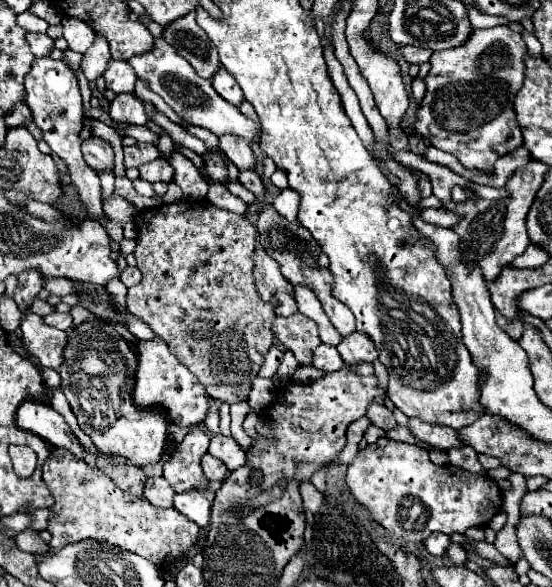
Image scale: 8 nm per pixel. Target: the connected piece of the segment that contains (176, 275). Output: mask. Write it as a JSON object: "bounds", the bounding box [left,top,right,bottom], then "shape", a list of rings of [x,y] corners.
{"bounds":[126,202,276,404],"shape":[[[172,202],[172,204],[162,204],[158,208],[150,208],[150,210],[142,210],[138,212],[138,218],[136,218],[136,226],[138,226],[138,238],[136,238],[136,250],[134,250],[134,256],[136,256],[136,262],[138,262],[138,268],[142,272],[142,282],[132,286],[128,290],[128,296],[126,296],[126,304],[128,304],[128,310],[140,318],[142,322],[146,322],[162,340],[166,340],[170,344],[170,348],[174,348],[174,354],[182,356],[182,364],[188,366],[188,370],[202,382],[202,386],[206,388],[206,392],[222,402],[228,402],[228,404],[234,404],[234,402],[240,402],[240,400],[246,400],[250,388],[252,388],[252,380],[256,378],[262,362],[264,362],[264,354],[268,352],[268,348],[272,346],[272,324],[276,320],[276,314],[274,314],[274,308],[270,308],[270,304],[266,304],[262,300],[262,296],[258,296],[258,290],[254,288],[254,248],[256,248],[256,228],[246,220],[246,218],[240,218],[228,210],[222,210],[218,206],[212,206],[212,204],[198,204],[198,202]]]}

